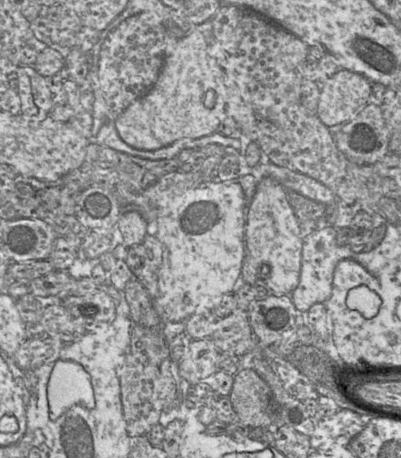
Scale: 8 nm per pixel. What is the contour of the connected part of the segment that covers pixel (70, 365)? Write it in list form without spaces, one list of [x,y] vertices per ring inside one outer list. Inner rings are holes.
[[[58,360],[47,385],[49,417],[58,419],[73,405],[95,407],[90,375],[74,361]]]

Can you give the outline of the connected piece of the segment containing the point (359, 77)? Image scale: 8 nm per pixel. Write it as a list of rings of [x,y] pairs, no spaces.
[[[340,69],[320,86],[317,117],[327,127],[340,127],[372,100],[371,87],[362,74]]]

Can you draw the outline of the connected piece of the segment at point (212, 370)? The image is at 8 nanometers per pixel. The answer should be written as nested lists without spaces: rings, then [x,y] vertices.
[[[193,339],[189,344],[187,353],[177,364],[180,377],[186,380],[190,385],[200,383],[202,380],[209,378],[219,371],[219,356],[220,352],[210,339]]]

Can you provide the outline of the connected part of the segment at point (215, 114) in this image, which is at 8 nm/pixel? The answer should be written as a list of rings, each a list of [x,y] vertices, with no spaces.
[[[196,29],[182,38],[166,33],[163,66],[155,83],[114,120],[115,128],[126,144],[135,149],[154,151],[181,139],[198,139],[217,133],[220,122],[228,115],[227,91],[222,70],[218,69],[214,58],[208,55],[207,45],[207,38]]]

